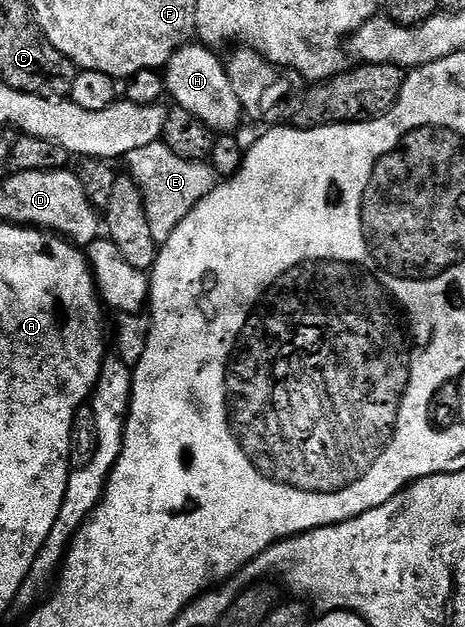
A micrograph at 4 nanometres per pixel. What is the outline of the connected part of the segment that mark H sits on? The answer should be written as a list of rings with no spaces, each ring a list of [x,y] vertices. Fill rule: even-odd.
[[[202,44],[182,46],[166,64],[165,90],[174,105],[193,112],[211,131],[231,132],[244,117],[243,106],[237,100],[237,92],[233,92],[224,59],[215,54],[214,49]]]

